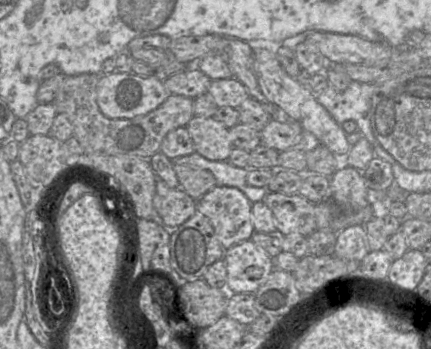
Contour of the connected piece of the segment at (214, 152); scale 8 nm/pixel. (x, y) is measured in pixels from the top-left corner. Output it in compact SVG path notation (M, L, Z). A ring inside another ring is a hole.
M194 116L185 128L196 153L211 161L228 161L233 145L226 126L213 117Z

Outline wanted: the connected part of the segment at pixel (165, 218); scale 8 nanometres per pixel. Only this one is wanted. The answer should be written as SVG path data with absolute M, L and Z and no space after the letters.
M157 177L153 200L162 225L174 229L197 213L197 202L181 188L170 188Z

